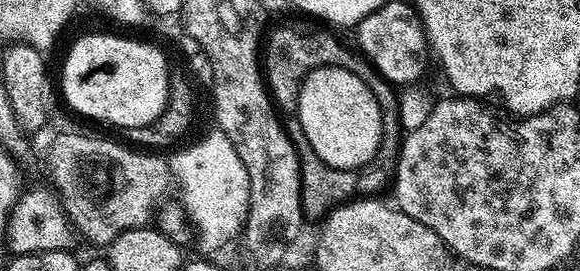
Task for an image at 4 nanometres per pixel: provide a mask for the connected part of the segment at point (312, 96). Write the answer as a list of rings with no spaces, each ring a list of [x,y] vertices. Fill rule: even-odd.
[[[328,64],[309,72],[299,89],[299,105],[297,121],[305,132],[309,144],[313,144],[313,152],[325,160],[333,168],[356,170],[369,160],[373,160],[373,152],[377,152],[383,125],[381,112],[373,92],[359,77],[354,69],[347,70],[340,64]]]

